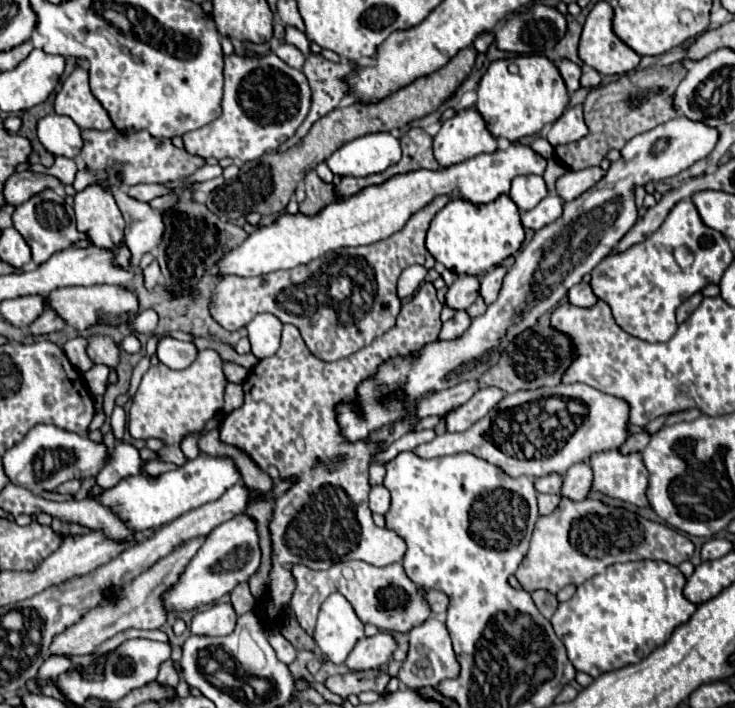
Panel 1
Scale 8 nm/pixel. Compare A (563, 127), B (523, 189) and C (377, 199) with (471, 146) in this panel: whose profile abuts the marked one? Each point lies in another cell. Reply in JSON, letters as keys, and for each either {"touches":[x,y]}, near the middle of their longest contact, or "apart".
{"A":"apart","B":"apart","C":{"touches":[468,159]}}

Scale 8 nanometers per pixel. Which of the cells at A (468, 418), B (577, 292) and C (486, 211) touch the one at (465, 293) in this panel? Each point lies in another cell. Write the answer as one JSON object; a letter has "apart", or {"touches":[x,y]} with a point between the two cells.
{"A":"apart","B":"apart","C":{"touches":[468,274]}}

